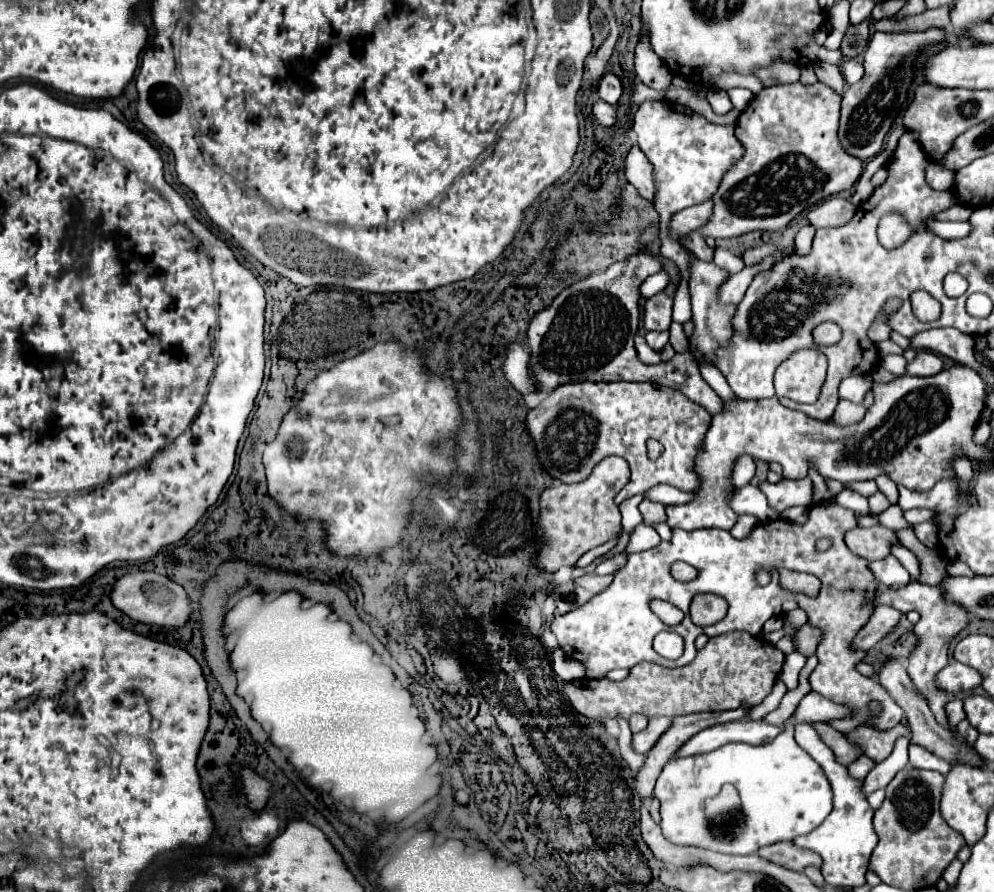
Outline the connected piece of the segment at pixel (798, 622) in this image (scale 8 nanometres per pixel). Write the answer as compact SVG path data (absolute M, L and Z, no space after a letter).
M791 610L787 616L785 616L785 622L787 624L791 624L791 626L795 626L795 628L801 628L805 622L807 622L807 614L803 612L803 610Z

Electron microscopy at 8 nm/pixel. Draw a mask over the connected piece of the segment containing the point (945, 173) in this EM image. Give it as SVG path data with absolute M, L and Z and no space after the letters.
M931 162L925 168L925 180L935 190L951 190L951 186L953 186L953 172Z

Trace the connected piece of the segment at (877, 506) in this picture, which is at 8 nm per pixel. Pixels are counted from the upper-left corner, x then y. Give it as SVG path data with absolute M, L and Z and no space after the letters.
M875 492L873 496L869 496L869 506L871 506L871 510L873 512L883 512L883 510L887 510L891 504L887 502L887 498L885 498L885 494L883 492Z

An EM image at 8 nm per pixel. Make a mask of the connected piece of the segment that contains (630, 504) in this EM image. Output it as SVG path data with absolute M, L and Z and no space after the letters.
M633 496L633 498L629 498L627 502L623 502L619 508L621 508L621 516L623 516L623 536L621 536L621 542L607 554L607 556L611 556L611 554L617 554L617 552L623 552L623 548L625 548L625 544L627 544L627 540L629 540L629 532L637 526L637 524L641 524L641 512L639 512L639 502L643 500L643 496Z

